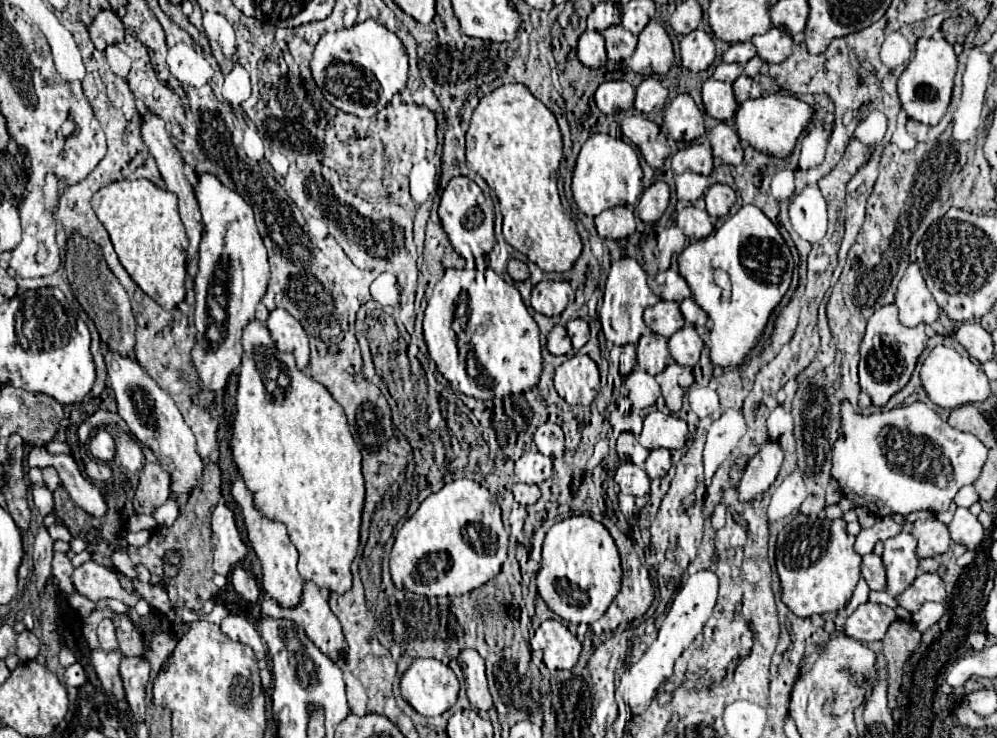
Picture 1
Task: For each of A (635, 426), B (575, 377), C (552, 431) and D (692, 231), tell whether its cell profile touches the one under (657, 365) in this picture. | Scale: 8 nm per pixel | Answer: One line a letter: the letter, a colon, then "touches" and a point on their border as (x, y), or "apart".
A: apart
B: apart
C: apart
D: apart

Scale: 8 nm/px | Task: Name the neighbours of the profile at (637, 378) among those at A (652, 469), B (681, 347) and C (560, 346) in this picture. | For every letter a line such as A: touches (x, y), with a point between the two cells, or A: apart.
A: apart
B: apart
C: apart

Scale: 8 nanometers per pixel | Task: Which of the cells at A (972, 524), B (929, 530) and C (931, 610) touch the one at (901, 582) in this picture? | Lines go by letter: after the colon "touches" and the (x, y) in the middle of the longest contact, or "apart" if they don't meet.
A: apart
B: touches (916, 542)
C: apart

